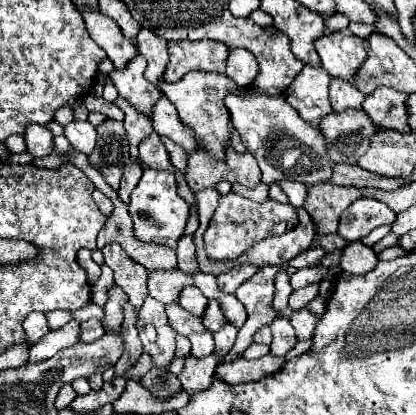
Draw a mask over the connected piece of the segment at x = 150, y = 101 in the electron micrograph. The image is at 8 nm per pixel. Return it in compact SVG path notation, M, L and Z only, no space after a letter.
M138 53L132 57L132 63L128 63L128 67L124 67L124 71L120 69L112 69L110 81L114 83L114 87L118 89L118 93L122 97L128 97L128 101L144 115L152 115L152 105L156 103L156 99L160 97L160 91L146 81L144 77L144 57Z

